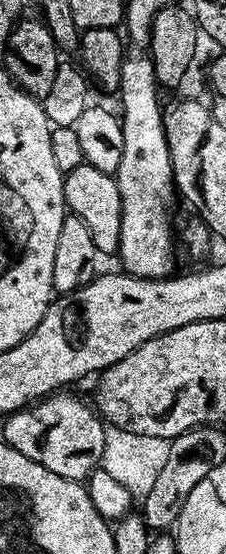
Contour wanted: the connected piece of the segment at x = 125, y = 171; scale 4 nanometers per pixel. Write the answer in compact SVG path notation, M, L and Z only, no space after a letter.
M133 53L121 62L121 72L119 73L119 85L117 91L121 95L121 111L119 110L119 118L121 120L121 128L123 129L123 158L119 160L119 169L116 173L116 181L119 185L119 201L123 205L123 221L119 225L119 245L116 254L121 255L121 263L126 272L140 279L167 279L174 274L173 268L173 239L175 243L175 227L173 231L173 202L178 202L179 192L173 182L173 162L171 161L171 153L167 145L167 137L165 136L165 125L163 122L163 103L157 100L157 91L159 92L159 84L155 77L155 65L152 58L145 53Z

